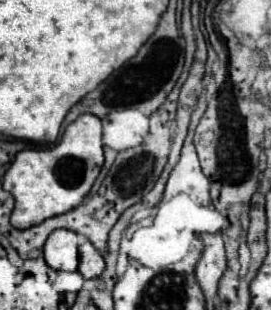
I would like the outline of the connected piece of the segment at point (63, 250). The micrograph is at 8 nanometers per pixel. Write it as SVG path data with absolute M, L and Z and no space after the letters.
M55 230L49 234L43 252L45 260L53 270L77 270L79 262L79 236L73 230Z

